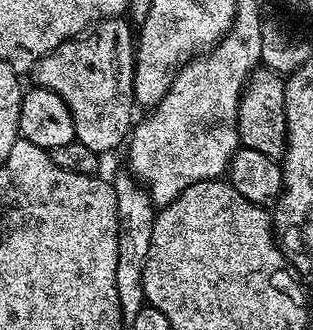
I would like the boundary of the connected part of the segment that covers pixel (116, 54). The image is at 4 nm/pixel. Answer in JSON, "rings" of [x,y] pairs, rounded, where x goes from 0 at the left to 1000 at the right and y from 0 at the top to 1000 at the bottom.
{"rings":[[[406,55],[326,58],[300,88],[236,115],[214,118],[185,148],[147,161],[109,194],[96,218],[99,248],[118,264],[160,270],[211,306],[224,355],[236,355],[243,430],[275,439],[294,458],[335,464],[393,436],[412,418],[428,382],[428,221],[435,218],[435,148],[428,139],[428,82]]]}

